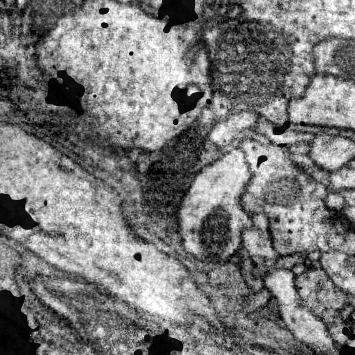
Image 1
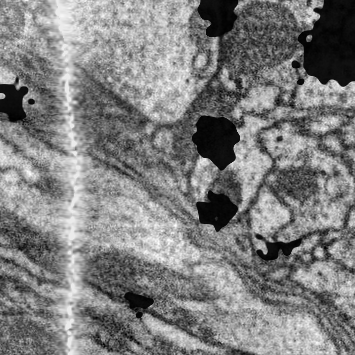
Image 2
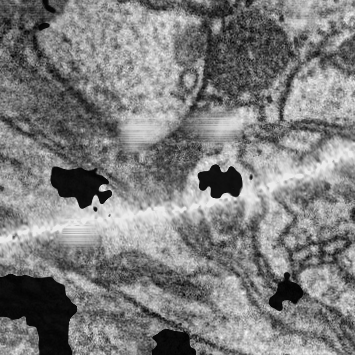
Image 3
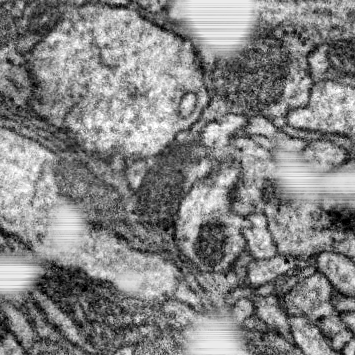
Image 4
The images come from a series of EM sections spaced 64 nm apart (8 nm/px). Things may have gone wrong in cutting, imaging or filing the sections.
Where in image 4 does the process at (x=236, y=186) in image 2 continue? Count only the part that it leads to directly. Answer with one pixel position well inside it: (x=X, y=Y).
(x=207, y=233)

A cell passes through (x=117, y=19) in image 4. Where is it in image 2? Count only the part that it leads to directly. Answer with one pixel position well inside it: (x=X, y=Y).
(x=139, y=40)

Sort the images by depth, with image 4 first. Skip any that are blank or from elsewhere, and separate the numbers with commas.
4, 1, 3, 2

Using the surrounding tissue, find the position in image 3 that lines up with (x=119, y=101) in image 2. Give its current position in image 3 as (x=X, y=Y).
(x=110, y=114)

